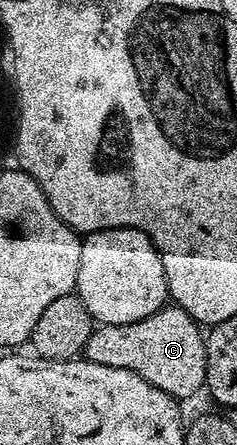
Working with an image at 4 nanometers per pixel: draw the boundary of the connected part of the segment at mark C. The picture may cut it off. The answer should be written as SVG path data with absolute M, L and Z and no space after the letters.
M174 303L164 305L145 319L137 319L137 323L99 325L92 328L89 343L84 347L82 356L93 363L101 363L101 367L121 367L125 371L133 371L133 375L141 375L145 383L153 383L153 387L176 399L193 396L207 383L207 342L204 330L199 322L194 321L184 309Z

